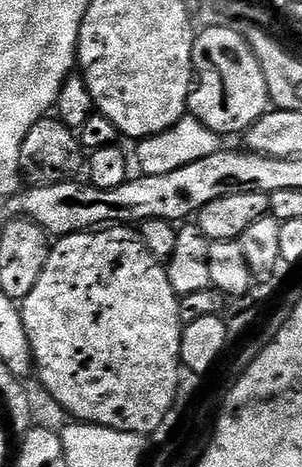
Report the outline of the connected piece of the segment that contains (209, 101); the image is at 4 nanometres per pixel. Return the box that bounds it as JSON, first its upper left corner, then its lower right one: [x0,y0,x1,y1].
[188,25,271,135]

